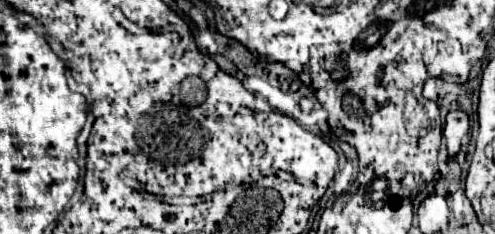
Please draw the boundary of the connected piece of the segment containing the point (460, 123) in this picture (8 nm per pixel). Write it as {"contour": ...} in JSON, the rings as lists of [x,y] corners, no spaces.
{"contour":[[[451,111],[447,115],[447,123],[443,129],[443,135],[447,141],[447,151],[449,156],[454,156],[461,147],[461,139],[467,135],[469,131],[469,123],[467,123],[467,115],[463,111]]]}

